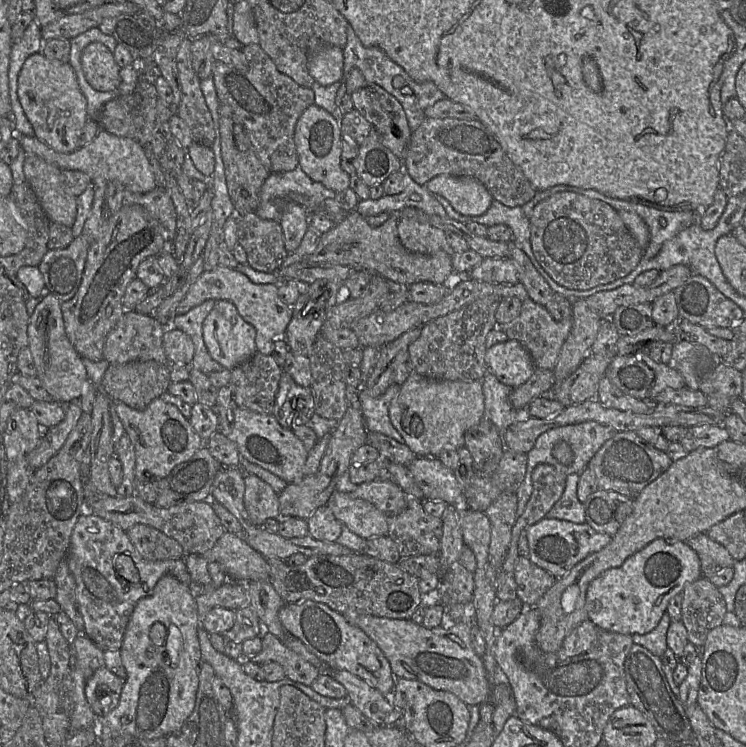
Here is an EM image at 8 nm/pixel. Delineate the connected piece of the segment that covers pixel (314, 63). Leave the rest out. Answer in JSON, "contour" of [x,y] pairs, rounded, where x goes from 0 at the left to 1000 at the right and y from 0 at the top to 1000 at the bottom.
{"contour":[[[436,60],[418,68],[413,78],[413,95],[422,110],[441,115],[461,104],[460,66]]]}

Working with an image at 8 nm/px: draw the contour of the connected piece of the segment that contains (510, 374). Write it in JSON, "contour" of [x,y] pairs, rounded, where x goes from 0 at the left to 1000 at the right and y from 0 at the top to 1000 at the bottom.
{"contour":[[[686,454],[654,466],[651,487],[670,511],[688,521],[706,511],[718,494],[705,466]]]}

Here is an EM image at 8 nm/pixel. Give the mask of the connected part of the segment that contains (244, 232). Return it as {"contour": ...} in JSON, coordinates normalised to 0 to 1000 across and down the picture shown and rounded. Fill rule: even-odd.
{"contour":[[[343,285],[319,290],[318,317],[331,340],[332,355],[340,361],[371,365],[387,341],[375,297],[351,293]]]}

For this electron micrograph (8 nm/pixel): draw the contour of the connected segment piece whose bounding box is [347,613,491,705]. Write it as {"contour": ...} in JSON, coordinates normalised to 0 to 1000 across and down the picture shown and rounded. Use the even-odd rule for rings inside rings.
{"contour":[[[629,821],[622,831],[579,842],[551,830],[524,829],[491,822],[465,823],[465,829],[507,863],[520,882],[525,901],[531,908],[560,910],[583,924],[605,926],[626,944],[643,944],[655,936],[658,918],[646,880],[641,878],[631,865],[630,846],[635,835],[629,827]]]}

